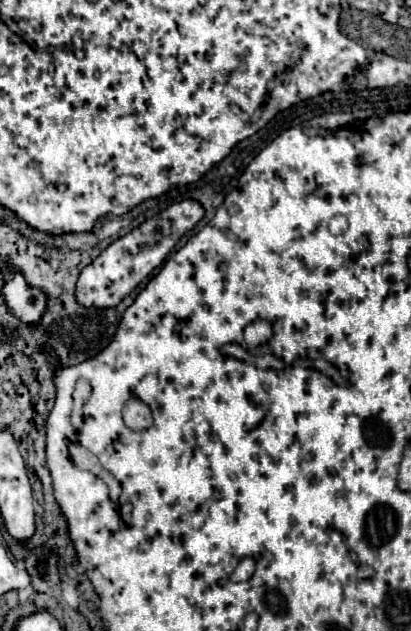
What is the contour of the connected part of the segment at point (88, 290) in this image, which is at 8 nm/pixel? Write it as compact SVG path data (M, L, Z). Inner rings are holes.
M182 200L160 212L156 218L146 220L126 236L114 240L102 254L88 264L76 282L76 302L84 308L114 308L128 296L154 268L158 268L172 252L176 242L192 230L204 216L204 208L194 200Z

